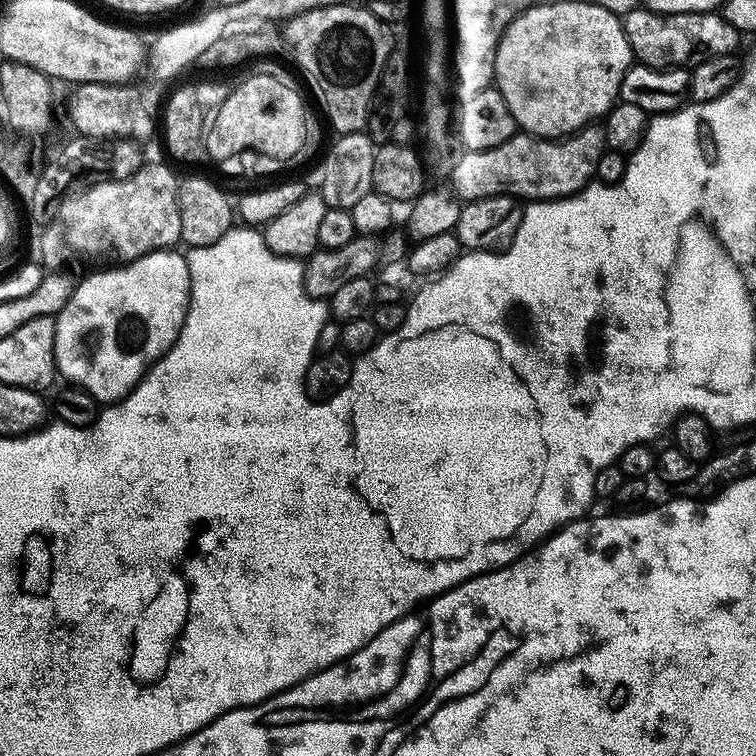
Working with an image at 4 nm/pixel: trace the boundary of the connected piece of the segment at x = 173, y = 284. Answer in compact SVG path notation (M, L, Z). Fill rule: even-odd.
M165 250L162 252L151 252L142 258L132 261L131 264L119 266L108 266L105 272L96 272L93 276L88 276L84 281L79 282L72 289L72 297L62 306L62 310L57 312L54 319L56 321L56 333L54 334L54 354L56 355L56 370L67 383L76 385L77 388L85 388L97 402L115 402L124 399L138 381L143 378L144 373L164 355L172 349L172 344L178 338L178 334L184 325L184 319L188 313L188 298L192 295L192 283L190 282L190 270L187 259L180 256L176 250Z

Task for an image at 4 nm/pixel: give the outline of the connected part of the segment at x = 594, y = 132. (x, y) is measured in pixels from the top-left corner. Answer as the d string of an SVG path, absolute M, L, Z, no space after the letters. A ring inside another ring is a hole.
M593 122L571 136L545 140L543 136L517 134L502 146L490 150L464 150L450 173L450 187L461 201L481 200L491 196L514 196L524 202L562 200L593 183L598 158L606 150L604 130Z

